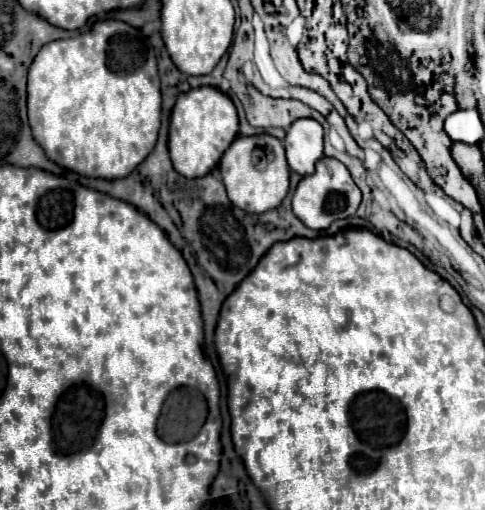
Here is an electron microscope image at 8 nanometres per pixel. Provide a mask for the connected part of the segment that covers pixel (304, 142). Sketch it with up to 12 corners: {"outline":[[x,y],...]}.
{"outline":[[298,119],[286,131],[288,165],[312,175],[324,155],[322,125]]}

